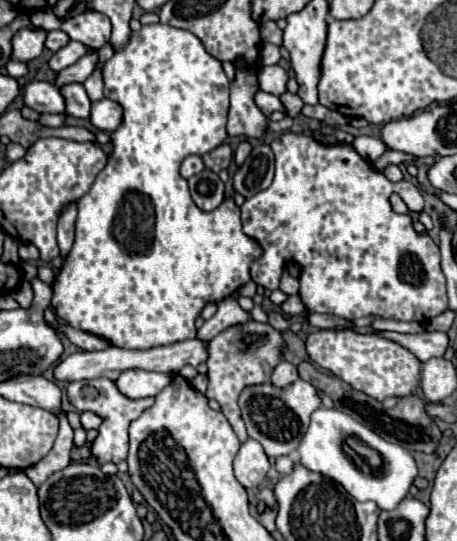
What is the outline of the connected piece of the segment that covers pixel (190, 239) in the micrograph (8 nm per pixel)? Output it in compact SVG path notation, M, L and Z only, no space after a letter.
M154 23L154 25L142 25L140 31L132 31L130 35L130 43L124 45L122 49L118 49L102 67L102 79L104 79L104 97L116 101L122 107L122 123L120 127L116 127L110 133L112 139L112 153L108 157L108 165L100 171L100 175L96 177L94 185L90 187L90 191L78 201L78 219L76 219L76 241L74 247L70 251L70 255L66 257L66 263L62 265L58 277L54 279L54 297L52 297L52 307L56 311L56 315L60 319L64 319L64 323L94 333L98 337L108 339L114 347L122 347L122 349L152 349L152 347L160 347L160 345L172 345L176 341L184 341L188 337L196 337L196 327L194 321L200 315L202 307L210 301L220 301L228 295L232 295L238 287L242 287L244 283L250 281L250 263L252 259L256 259L256 255L260 255L260 247L256 247L256 243L252 243L252 239L248 239L242 233L240 227L240 208L236 207L236 203L232 199L226 199L218 209L206 213L202 209L196 207L196 203L190 197L188 191L188 181L180 175L180 165L188 155L204 155L208 151L212 151L214 147L222 145L228 139L226 133L226 119L228 119L228 95L230 95L230 83L228 77L222 69L222 61L218 61L214 55L210 55L206 51L206 47L202 45L202 41L184 29L176 29L170 25L162 25L162 23Z

